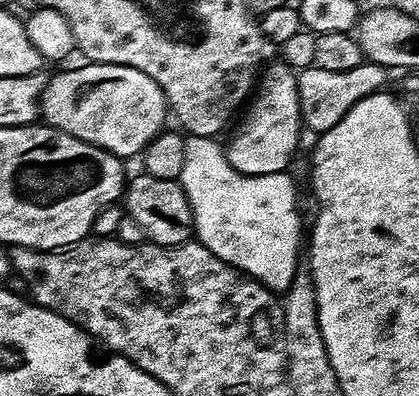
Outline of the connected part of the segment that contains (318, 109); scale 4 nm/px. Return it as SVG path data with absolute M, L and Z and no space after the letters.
M362 62L355 69L346 69L346 73L333 73L331 69L322 69L318 66L310 66L301 70L296 75L296 96L300 106L300 118L303 126L315 133L323 133L334 129L342 117L362 97L370 97L375 91L385 86L384 75L386 68L377 63Z

